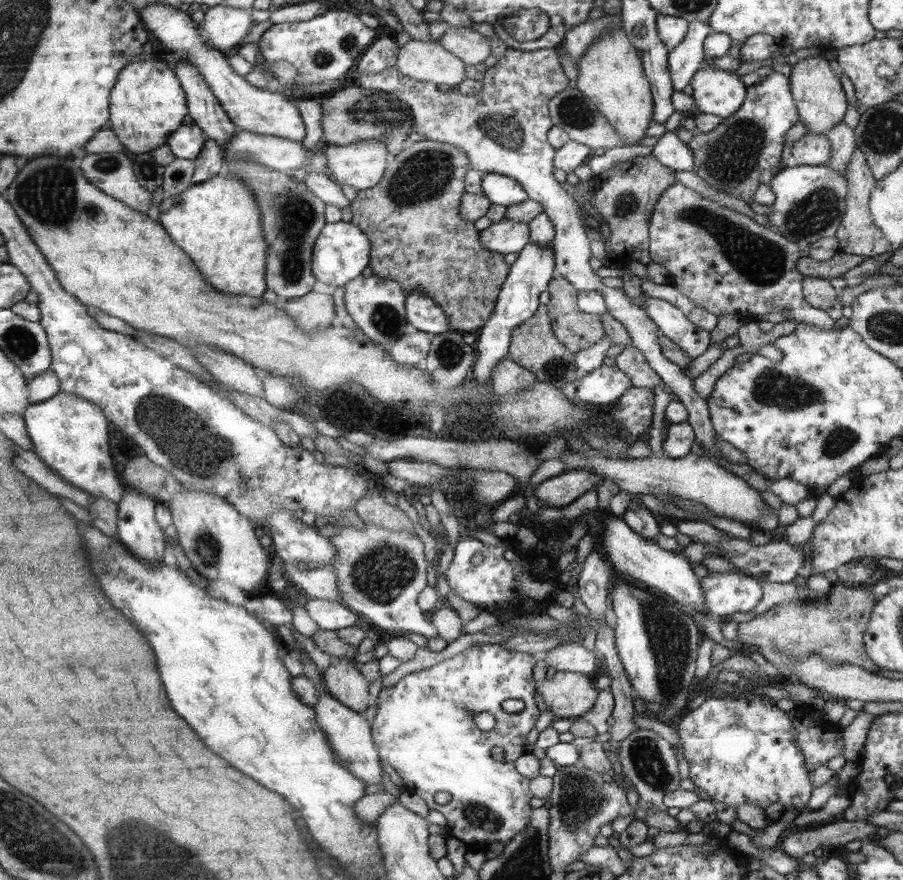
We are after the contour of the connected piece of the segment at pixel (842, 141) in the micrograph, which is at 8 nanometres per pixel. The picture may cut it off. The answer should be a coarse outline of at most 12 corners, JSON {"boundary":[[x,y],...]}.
{"boundary":[[846,124],[826,132],[833,145],[830,168],[846,175],[856,132]]}

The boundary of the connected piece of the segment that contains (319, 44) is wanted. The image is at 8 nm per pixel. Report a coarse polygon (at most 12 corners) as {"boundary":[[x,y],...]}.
{"boundary":[[346,10],[276,24],[259,60],[309,84],[342,78],[376,29]]}

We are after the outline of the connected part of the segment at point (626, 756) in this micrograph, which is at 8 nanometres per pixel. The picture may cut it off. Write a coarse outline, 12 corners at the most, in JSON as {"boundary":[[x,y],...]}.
{"boundary":[[638,729],[622,741],[618,768],[640,808],[667,811],[680,788],[673,747]]}

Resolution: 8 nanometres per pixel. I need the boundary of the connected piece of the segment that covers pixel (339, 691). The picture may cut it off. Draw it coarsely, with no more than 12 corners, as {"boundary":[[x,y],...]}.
{"boundary":[[348,658],[322,672],[326,690],[364,712],[368,680]]}

